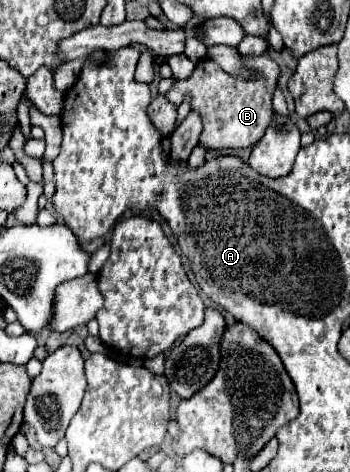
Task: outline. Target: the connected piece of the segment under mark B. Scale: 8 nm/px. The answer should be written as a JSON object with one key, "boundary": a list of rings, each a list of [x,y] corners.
{"boundary":[[[267,51],[261,55],[245,55],[243,63],[245,67],[253,69],[255,77],[233,77],[225,73],[217,63],[211,63],[211,59],[205,59],[195,67],[193,75],[187,81],[177,81],[167,93],[167,99],[177,105],[183,101],[185,93],[191,93],[191,109],[199,111],[203,119],[203,133],[199,145],[207,149],[251,147],[263,137],[263,131],[269,127],[273,119],[271,99],[279,83],[279,65]]]}

